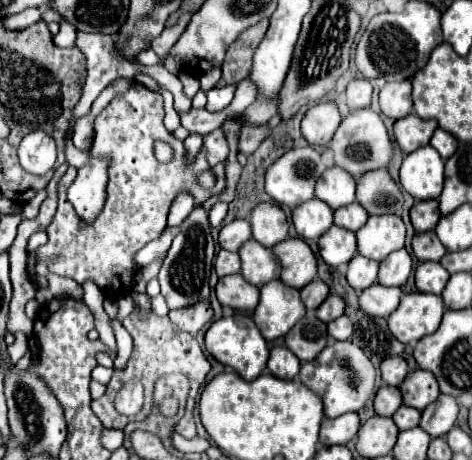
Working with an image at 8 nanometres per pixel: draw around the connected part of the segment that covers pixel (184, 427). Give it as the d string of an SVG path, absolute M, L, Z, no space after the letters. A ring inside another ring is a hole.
M136 308L126 320L124 320L124 328L128 330L128 334L134 338L134 352L132 352L132 358L128 360L128 368L122 370L122 372L114 372L110 384L106 386L106 394L98 400L92 400L92 410L94 414L100 418L100 422L106 426L106 428L116 428L116 430L124 430L124 426L130 422L130 420L136 420L136 418L128 418L128 416L122 416L116 412L114 408L114 398L116 398L116 392L124 386L124 382L132 380L132 378L138 378L144 386L144 396L146 396L146 402L144 402L144 408L148 408L148 398L152 398L152 392L154 392L154 382L164 376L164 374L170 374L170 372L182 372L188 376L190 380L190 392L188 392L188 402L186 402L186 412L184 416L178 420L176 424L176 432L182 434L184 438L194 438L196 436L196 426L194 426L194 418L192 418L192 410L194 410L194 398L200 390L200 386L204 384L206 380L206 374L210 372L210 362L206 360L204 352L200 350L198 342L194 340L192 334L180 330L178 326L174 326L170 322L168 316L156 316L152 310L148 312L148 318L142 320L140 318L140 310Z

